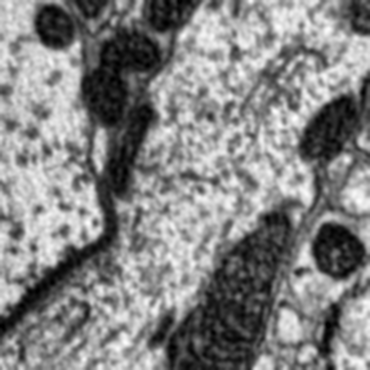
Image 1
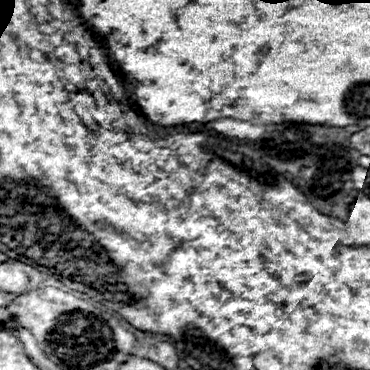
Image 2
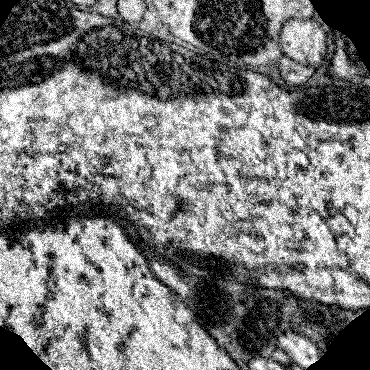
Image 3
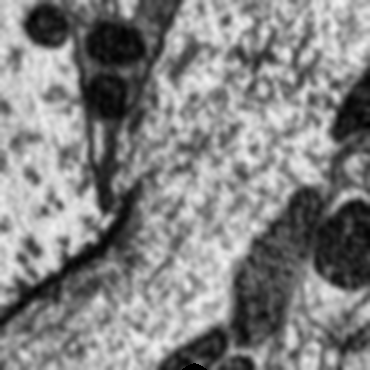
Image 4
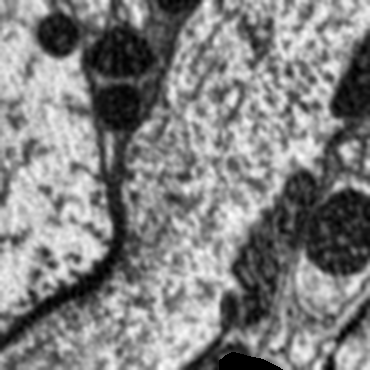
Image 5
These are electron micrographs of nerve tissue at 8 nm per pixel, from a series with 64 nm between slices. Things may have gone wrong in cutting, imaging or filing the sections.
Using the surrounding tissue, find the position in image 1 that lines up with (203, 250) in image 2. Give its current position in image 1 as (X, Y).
(225, 163)

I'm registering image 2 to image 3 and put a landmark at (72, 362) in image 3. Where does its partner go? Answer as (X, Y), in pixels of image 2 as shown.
(239, 2)

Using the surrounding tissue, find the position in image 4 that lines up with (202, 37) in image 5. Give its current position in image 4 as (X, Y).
(192, 26)

